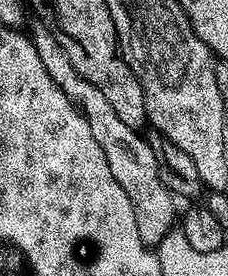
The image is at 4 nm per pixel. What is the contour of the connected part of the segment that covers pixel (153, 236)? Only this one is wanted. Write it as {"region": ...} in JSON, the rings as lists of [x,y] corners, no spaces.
{"region":[[[36,21],[30,30],[30,38],[38,57],[42,60],[42,66],[46,73],[50,73],[50,81],[54,81],[66,93],[66,97],[86,117],[90,125],[90,133],[94,133],[94,141],[98,141],[102,153],[106,153],[106,165],[110,165],[110,173],[114,173],[114,181],[122,185],[126,197],[130,197],[130,205],[134,205],[134,221],[138,221],[138,233],[142,241],[149,245],[158,245],[162,237],[170,230],[178,219],[177,200],[172,192],[162,185],[162,177],[158,177],[158,161],[153,144],[147,143],[140,136],[141,132],[135,127],[125,125],[114,113],[114,108],[106,102],[106,97],[90,81],[83,79],[70,65],[70,57],[58,45],[54,33],[44,26],[43,22]]]}

